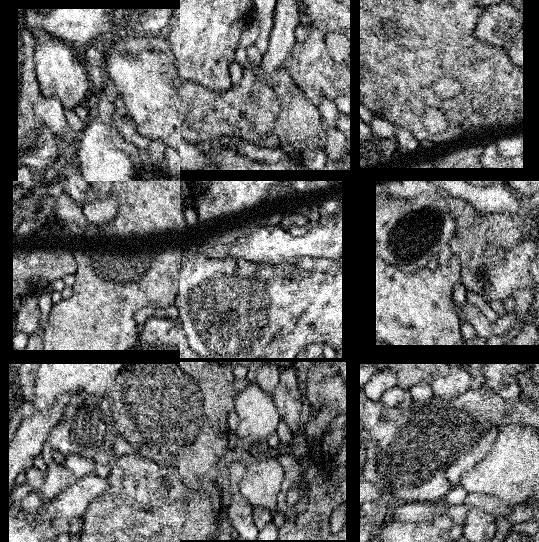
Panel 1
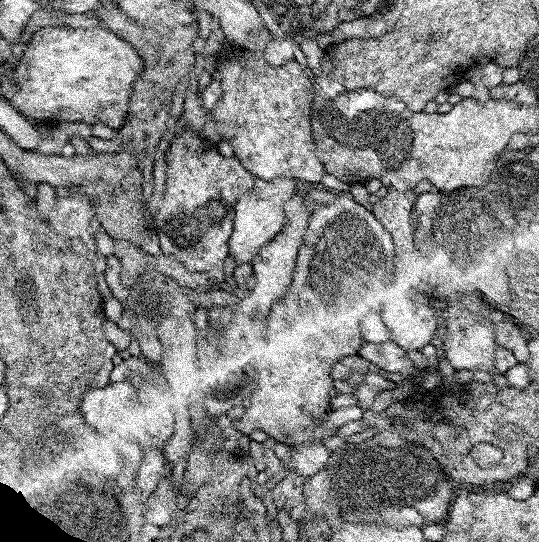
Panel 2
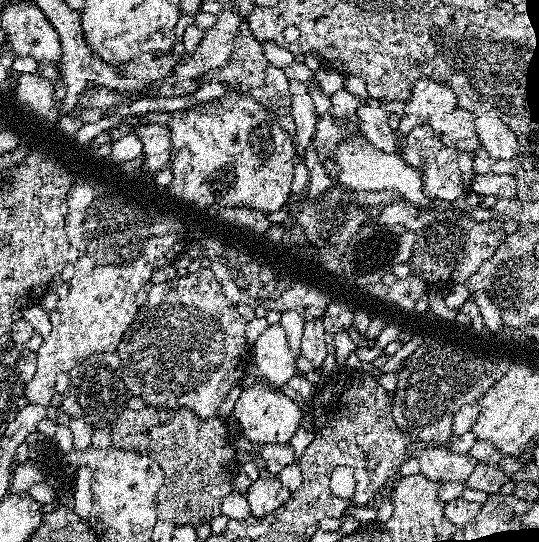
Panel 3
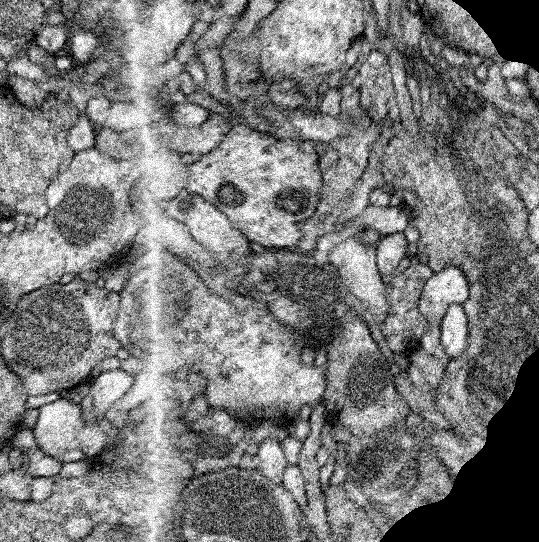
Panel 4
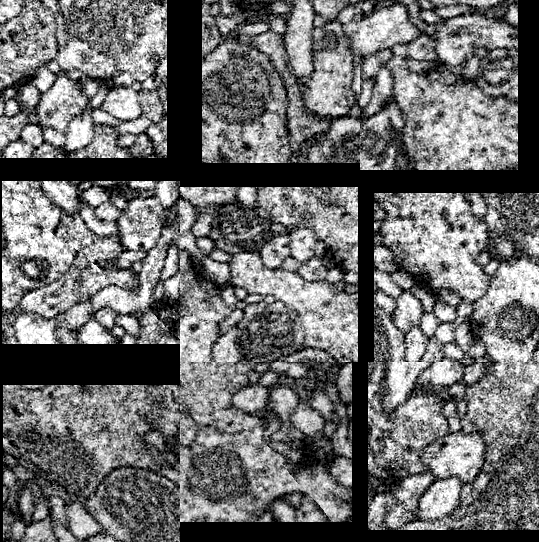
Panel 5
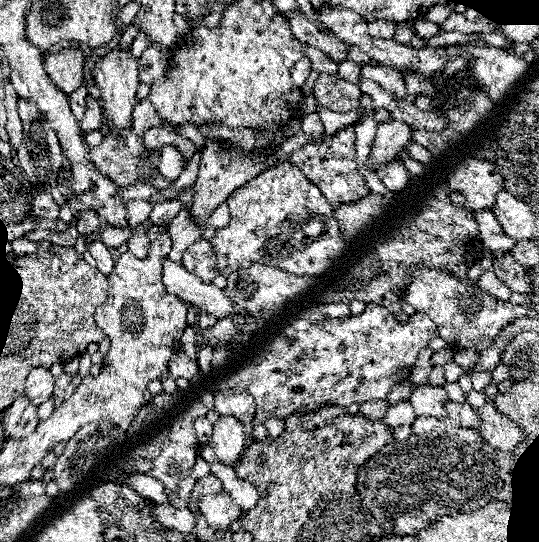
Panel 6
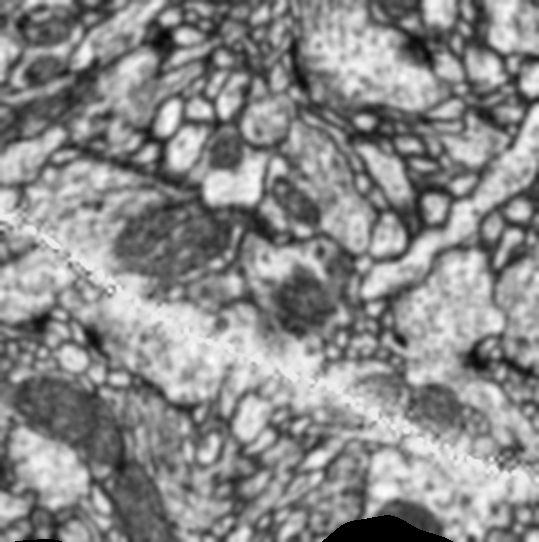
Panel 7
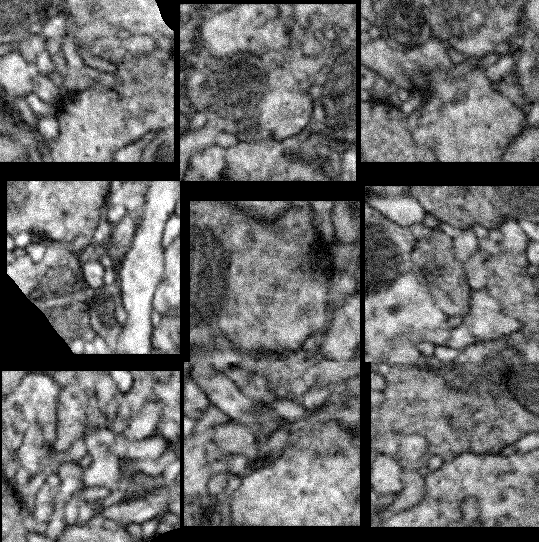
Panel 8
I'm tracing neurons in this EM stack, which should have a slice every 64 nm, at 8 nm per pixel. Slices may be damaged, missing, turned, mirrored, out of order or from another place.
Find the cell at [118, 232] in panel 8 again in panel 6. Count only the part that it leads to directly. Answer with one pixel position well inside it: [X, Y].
[90, 224]

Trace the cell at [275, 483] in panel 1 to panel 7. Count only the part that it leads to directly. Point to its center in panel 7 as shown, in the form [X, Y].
[253, 487]

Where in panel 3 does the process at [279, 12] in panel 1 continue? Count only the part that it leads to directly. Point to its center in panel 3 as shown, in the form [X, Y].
[218, 46]

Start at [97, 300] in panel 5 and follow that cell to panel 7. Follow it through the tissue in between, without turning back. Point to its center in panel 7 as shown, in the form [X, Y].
[220, 58]

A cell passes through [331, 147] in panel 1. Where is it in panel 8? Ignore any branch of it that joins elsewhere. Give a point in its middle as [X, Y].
[105, 388]

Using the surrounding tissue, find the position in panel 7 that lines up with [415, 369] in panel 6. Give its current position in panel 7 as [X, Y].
[85, 338]

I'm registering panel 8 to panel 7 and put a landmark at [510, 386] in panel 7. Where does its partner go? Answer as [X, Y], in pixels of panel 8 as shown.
[378, 83]

